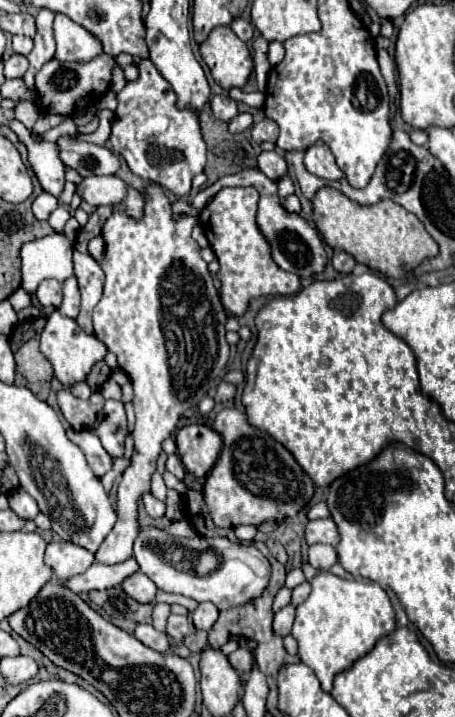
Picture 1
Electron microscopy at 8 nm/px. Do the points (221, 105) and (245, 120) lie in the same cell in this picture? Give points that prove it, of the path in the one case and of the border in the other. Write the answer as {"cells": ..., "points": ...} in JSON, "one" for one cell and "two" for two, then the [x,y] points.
{"cells":"two","points":[[228,123],[231,122],[231,120],[233,120],[233,118],[235,118],[237,114],[240,114],[241,110]]}

